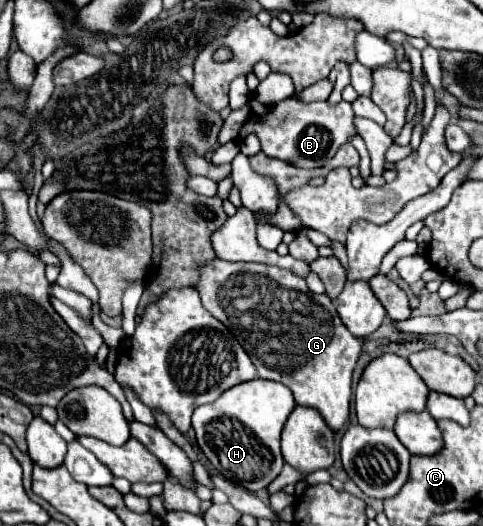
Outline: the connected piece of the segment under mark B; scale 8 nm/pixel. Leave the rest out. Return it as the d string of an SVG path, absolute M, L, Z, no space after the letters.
M292 95L280 103L262 105L254 97L250 97L246 105L226 117L218 141L220 145L226 145L228 141L242 141L250 133L254 133L268 157L282 159L300 169L316 169L332 159L336 151L344 143L348 143L352 135L358 133L354 127L354 117L356 115L352 111L352 105L346 101L338 105L330 105L328 101L304 103L296 95Z

